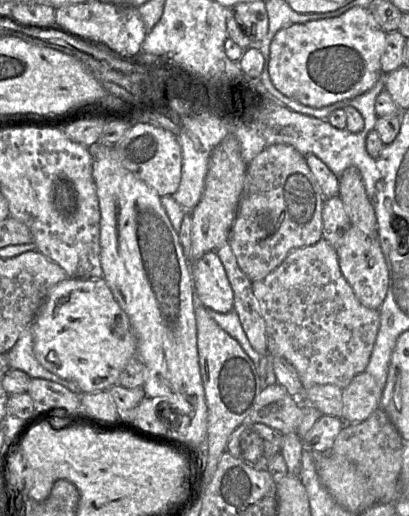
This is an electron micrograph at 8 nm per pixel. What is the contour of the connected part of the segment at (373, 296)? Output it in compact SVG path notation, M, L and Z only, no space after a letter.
M351 226L344 235L342 244L335 249L341 272L357 299L365 307L378 310L388 290L388 268L380 246L379 236L370 238L357 227Z

